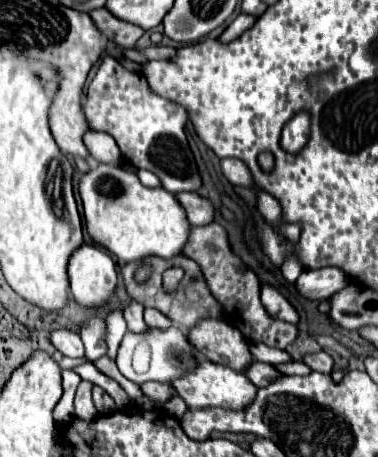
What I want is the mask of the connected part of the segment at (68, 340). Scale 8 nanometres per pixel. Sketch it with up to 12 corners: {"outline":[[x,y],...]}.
{"outline":[[66,328],[54,330],[50,342],[64,356],[84,356],[80,336]]}

